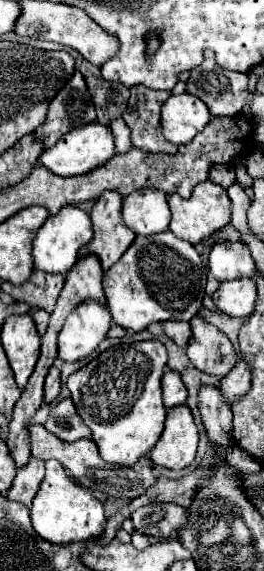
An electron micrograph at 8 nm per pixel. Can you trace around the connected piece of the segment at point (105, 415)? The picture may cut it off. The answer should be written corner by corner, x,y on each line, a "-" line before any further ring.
126,341
102,351
68,377
66,385
72,393
76,411
92,429
92,439
98,443
104,461
134,465
160,439
166,417
160,379
166,361
168,353
160,341

